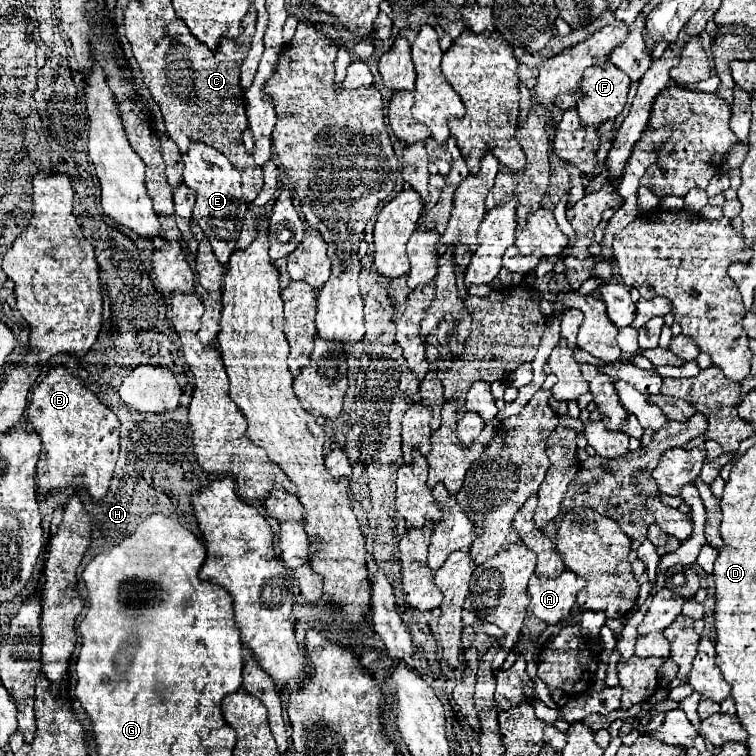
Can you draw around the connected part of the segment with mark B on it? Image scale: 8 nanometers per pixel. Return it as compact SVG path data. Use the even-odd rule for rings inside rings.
M71 355L55 357L53 363L57 365L51 367L31 397L29 421L43 441L35 481L43 497L73 485L85 487L93 501L101 501L101 497L105 497L105 489L109 489L109 481L117 463L121 421L113 409L105 407L99 397L83 385L81 379L71 375L69 361Z

